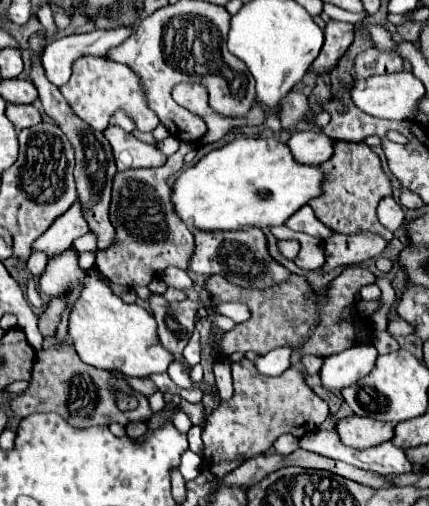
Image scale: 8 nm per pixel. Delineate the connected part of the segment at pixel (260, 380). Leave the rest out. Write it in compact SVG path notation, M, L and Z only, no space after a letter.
M239 360L233 364L233 398L221 402L209 416L203 428L203 462L205 466L215 466L219 462L233 462L237 458L253 458L265 454L277 436L295 434L303 436L313 432L329 416L327 402L313 394L305 384L303 372L285 370L281 376L263 376L253 370L249 360Z

